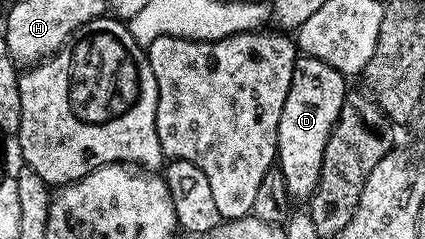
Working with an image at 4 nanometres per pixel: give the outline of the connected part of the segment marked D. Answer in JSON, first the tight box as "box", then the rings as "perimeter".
{"box":[277,55,348,201],"perimeter":[[[299,55],[292,70],[292,86],[288,86],[288,98],[284,98],[284,110],[280,110],[280,126],[278,127],[277,167],[282,169],[286,189],[291,201],[309,201],[316,190],[320,178],[320,162],[324,162],[324,146],[328,146],[328,138],[332,134],[332,126],[336,126],[336,118],[344,106],[344,98],[348,91],[347,77],[342,76],[328,62],[320,62],[320,58]]]}

